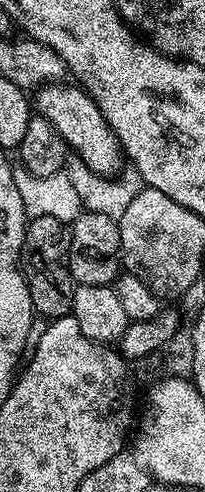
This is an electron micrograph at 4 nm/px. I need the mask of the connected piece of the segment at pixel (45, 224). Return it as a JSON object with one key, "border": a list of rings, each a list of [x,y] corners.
{"border":[[[51,217],[29,218],[22,244],[20,268],[22,274],[26,276],[34,312],[39,317],[53,319],[71,316],[70,308],[76,286],[70,277],[69,250],[70,225],[67,222]]]}

